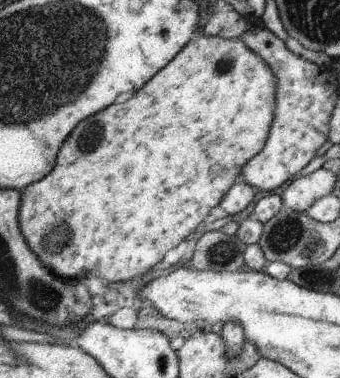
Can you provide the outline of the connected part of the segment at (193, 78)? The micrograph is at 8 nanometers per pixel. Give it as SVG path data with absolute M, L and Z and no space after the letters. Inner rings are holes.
M197 35L165 69L161 69L151 82L147 82L147 86L143 85L143 90L137 90L127 102L117 102L115 106L109 106L107 110L95 114L95 118L87 118L87 122L83 122L83 126L75 130L75 134L66 138L65 144L62 145L63 150L58 150L59 160L56 161L55 170L51 170L51 174L47 174L43 180L35 181L21 190L20 227L29 246L33 246L43 264L53 270L51 274L62 279L81 280L87 275L93 275L113 283L135 279L135 276L145 274L154 268L159 260L165 260L163 256L179 246L205 220L205 216L221 204L227 190L241 176L243 166L262 152L269 141L270 130L274 124L275 109L278 105L277 91L278 80L272 68L239 37L226 39L222 36Z

